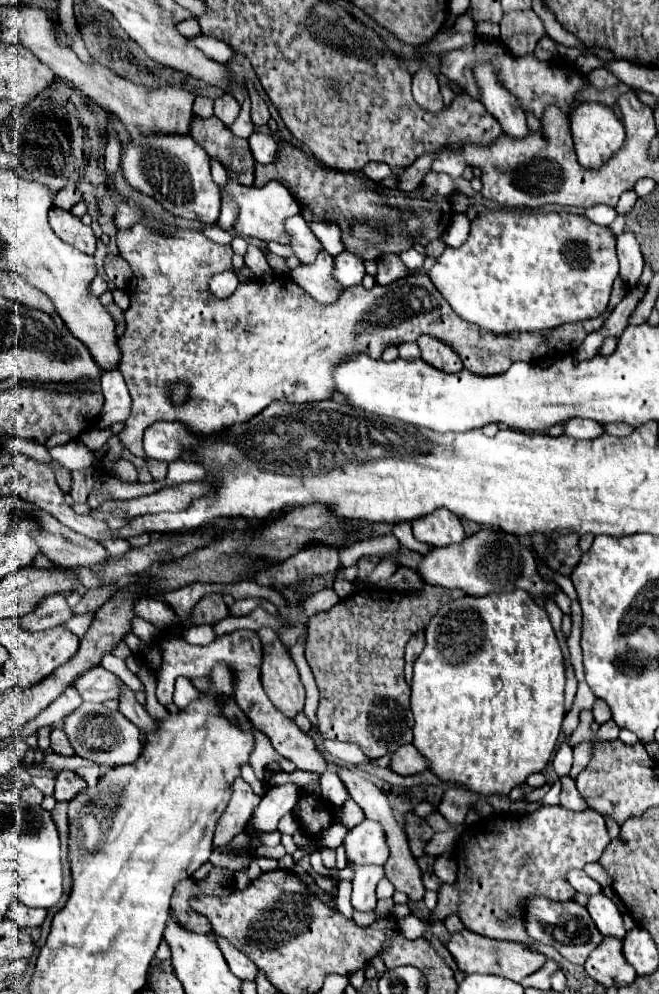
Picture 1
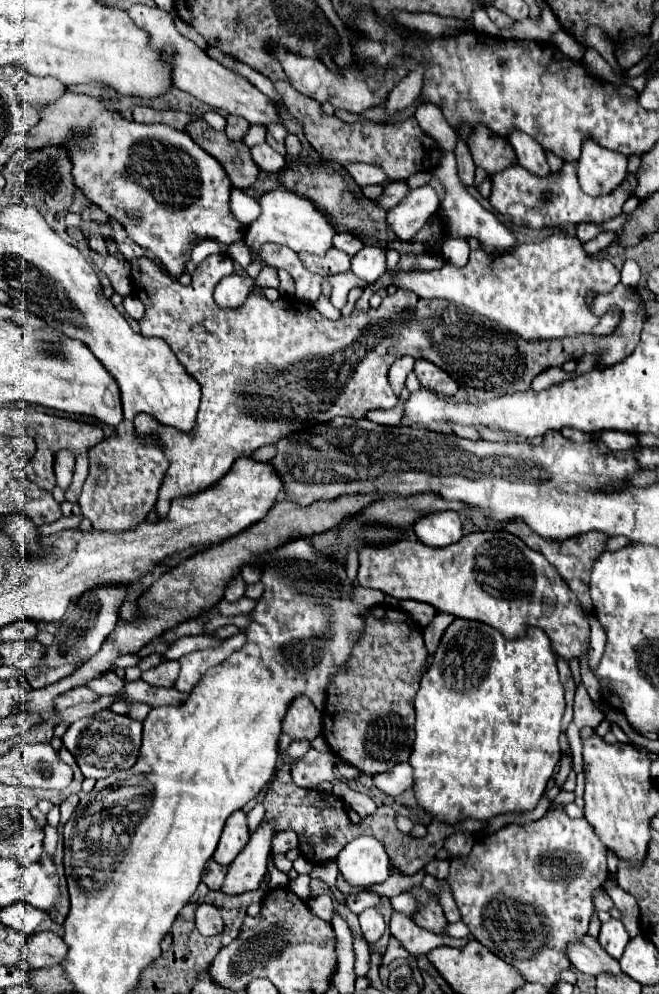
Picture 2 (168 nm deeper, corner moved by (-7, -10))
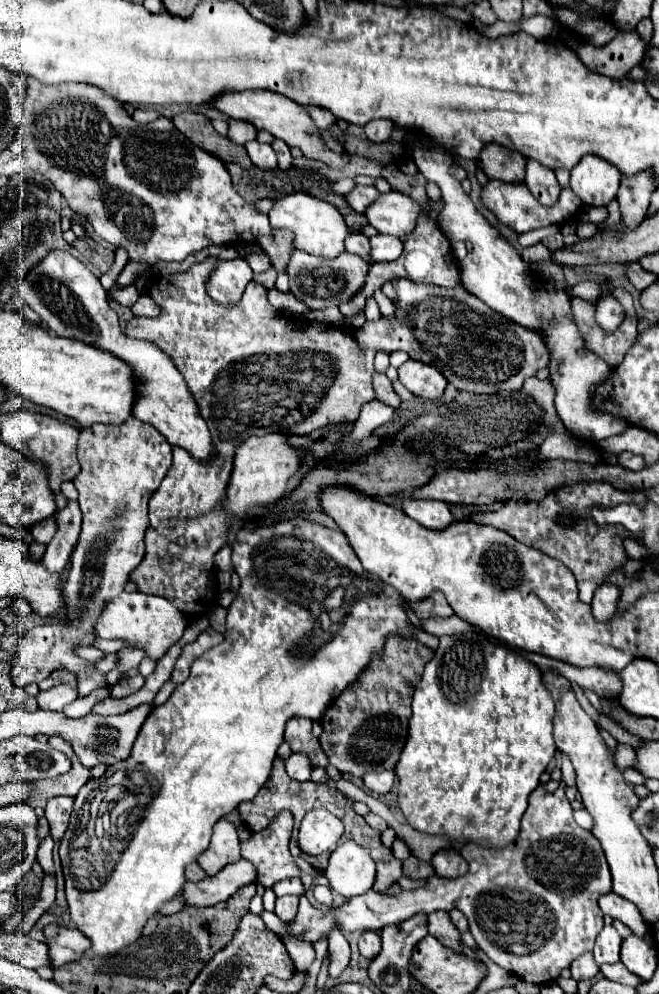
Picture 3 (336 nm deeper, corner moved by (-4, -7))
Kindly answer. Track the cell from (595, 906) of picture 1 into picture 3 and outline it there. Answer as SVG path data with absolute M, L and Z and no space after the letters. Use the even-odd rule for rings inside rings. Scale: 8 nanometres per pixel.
M613 925L603 927L603 931L597 935L595 949L593 949L593 959L597 967L617 963L619 961L619 947L621 947L621 937Z

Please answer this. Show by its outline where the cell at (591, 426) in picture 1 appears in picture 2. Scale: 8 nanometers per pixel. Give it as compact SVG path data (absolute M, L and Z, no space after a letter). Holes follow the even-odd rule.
M614 430L596 434L594 440L602 442L610 450L628 450L632 446L638 446L638 436L636 434L614 434Z

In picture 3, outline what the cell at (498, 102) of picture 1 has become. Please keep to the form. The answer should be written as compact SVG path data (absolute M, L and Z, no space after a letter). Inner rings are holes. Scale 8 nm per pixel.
M529 159L527 163L527 177L525 177L525 185L529 187L529 191L533 193L533 197L545 205L545 207L553 207L559 199L559 183L555 179L555 173L547 167L543 167L541 163L535 163Z

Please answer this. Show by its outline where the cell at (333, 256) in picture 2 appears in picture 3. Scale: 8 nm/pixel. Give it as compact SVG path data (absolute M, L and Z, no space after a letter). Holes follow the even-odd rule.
M295 251L287 267L291 293L309 309L327 309L351 301L353 295L363 289L367 273L369 263L365 263L359 255L351 253L341 253L337 259L323 259L303 251Z

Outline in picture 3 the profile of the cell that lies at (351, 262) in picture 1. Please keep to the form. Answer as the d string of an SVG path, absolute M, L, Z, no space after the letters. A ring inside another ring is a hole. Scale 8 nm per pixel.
M375 235L371 237L371 261L395 261L403 247L395 235Z

